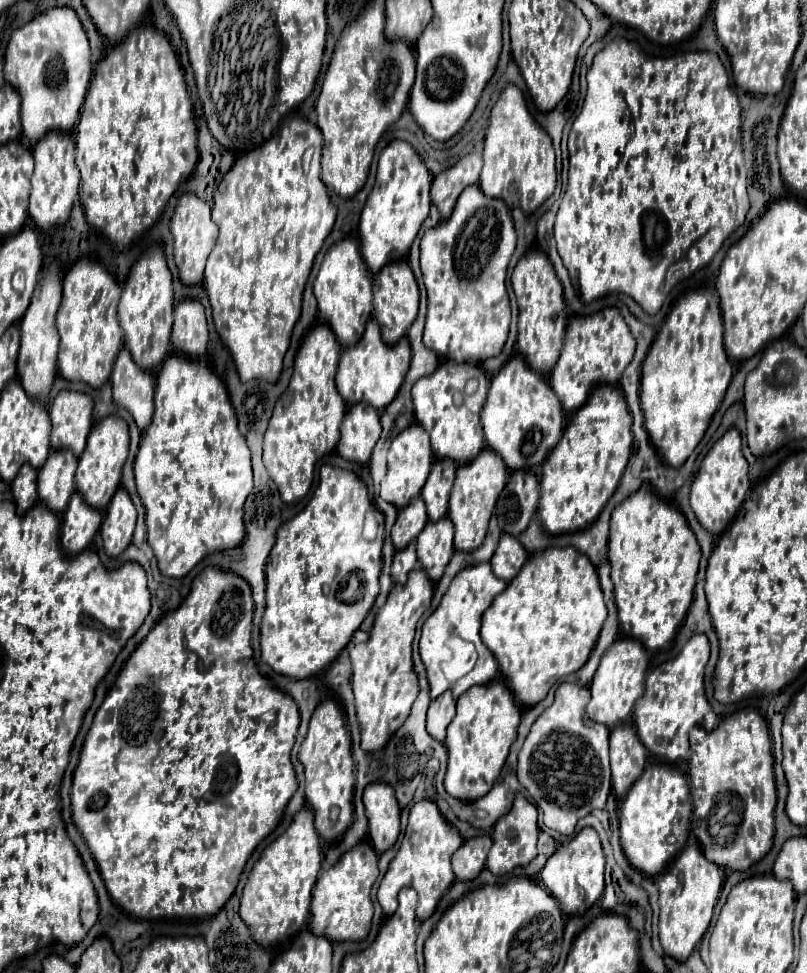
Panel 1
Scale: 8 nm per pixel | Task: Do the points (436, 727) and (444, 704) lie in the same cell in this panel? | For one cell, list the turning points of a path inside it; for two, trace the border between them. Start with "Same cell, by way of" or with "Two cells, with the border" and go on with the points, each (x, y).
Same cell, by way of (440, 716)

